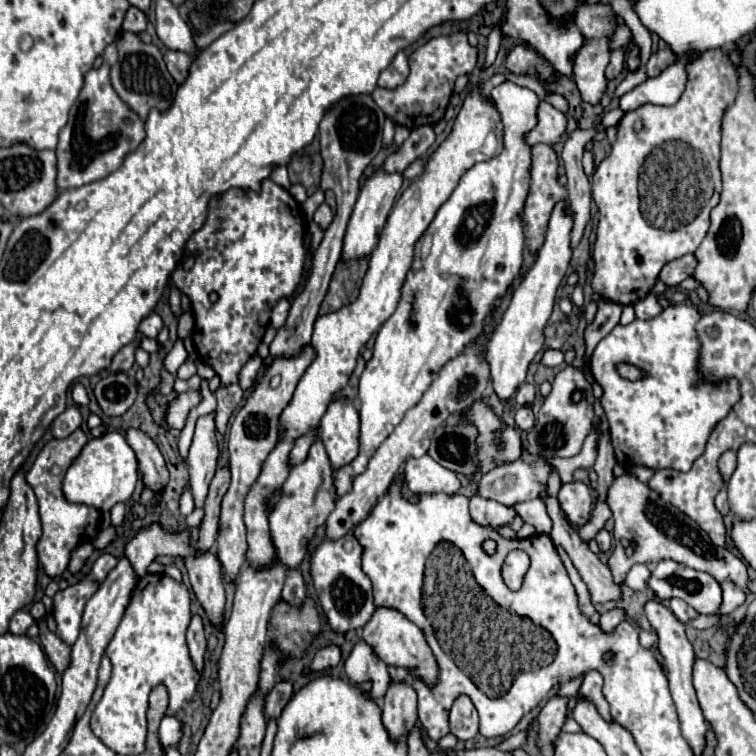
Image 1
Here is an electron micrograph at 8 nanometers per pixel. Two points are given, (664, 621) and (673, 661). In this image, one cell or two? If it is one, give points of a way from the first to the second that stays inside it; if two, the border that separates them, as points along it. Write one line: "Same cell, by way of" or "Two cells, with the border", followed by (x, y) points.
Same cell, by way of (673, 641)

